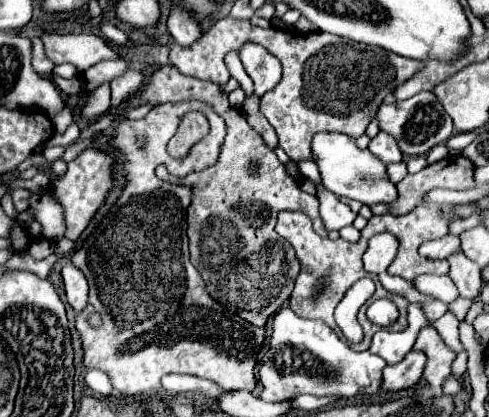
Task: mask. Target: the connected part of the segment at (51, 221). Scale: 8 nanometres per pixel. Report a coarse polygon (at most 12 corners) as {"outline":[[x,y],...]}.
{"outline":[[49,194],[29,201],[43,236],[61,239],[66,230],[64,211]]}

